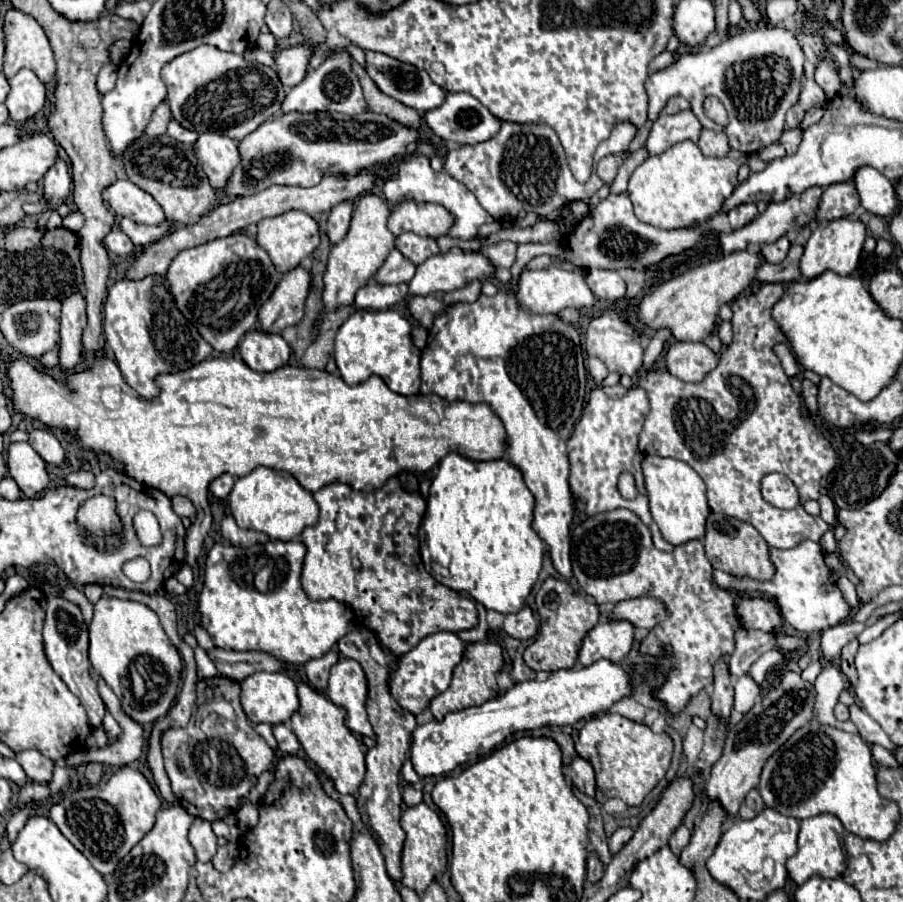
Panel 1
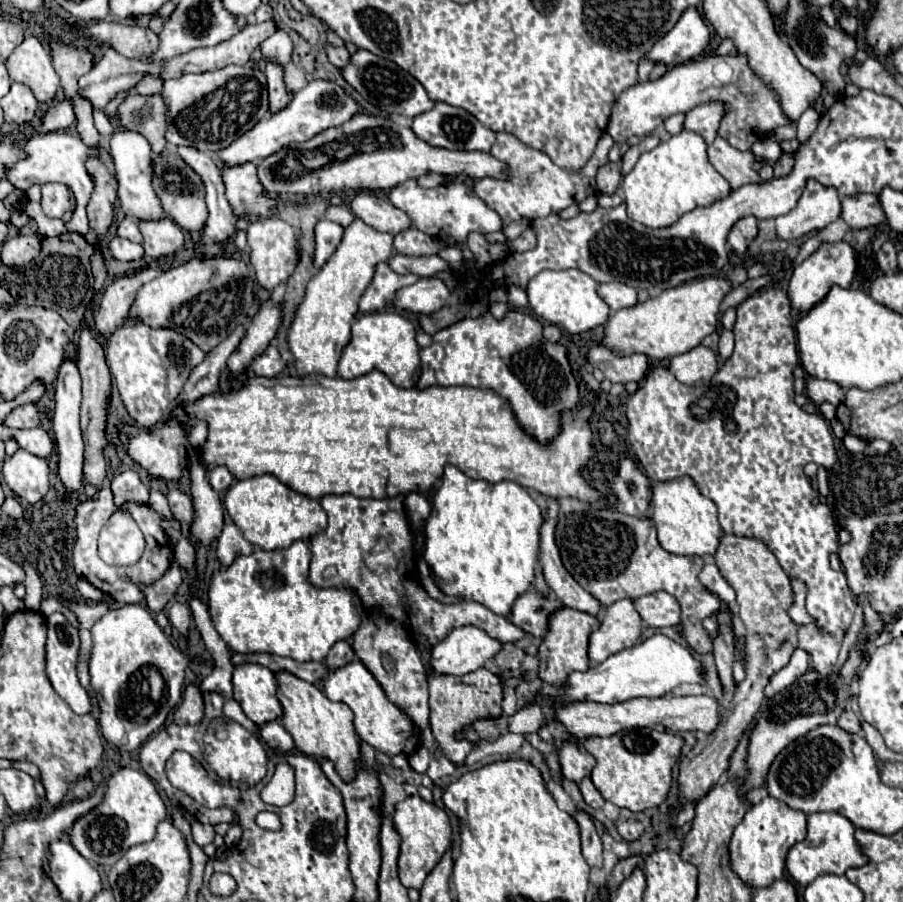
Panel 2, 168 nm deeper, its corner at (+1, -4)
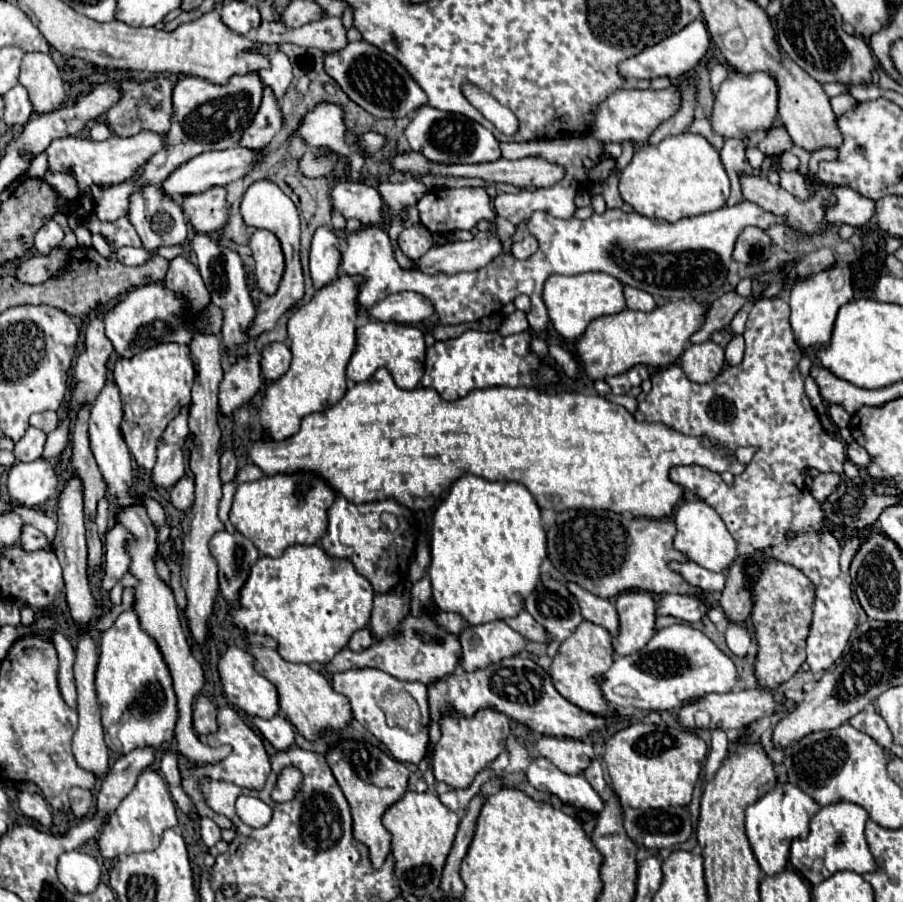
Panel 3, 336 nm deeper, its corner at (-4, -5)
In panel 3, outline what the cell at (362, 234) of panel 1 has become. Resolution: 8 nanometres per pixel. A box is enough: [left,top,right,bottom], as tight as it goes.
[261,273,357,441]

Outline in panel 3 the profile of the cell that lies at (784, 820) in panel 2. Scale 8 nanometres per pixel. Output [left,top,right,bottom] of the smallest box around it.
[745,783,821,875]

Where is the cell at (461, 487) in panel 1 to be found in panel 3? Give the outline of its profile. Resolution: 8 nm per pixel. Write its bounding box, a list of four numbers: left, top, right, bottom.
[429,473,543,625]

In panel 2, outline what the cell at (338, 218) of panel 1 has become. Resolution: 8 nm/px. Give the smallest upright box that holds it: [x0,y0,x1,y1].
[314,220,344,268]

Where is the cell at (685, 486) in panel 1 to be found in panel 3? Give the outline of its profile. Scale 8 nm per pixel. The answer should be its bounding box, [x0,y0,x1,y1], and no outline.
[673,499,737,571]

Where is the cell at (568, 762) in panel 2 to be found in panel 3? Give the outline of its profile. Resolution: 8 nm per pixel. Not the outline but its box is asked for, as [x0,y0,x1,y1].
[537,737,595,773]

